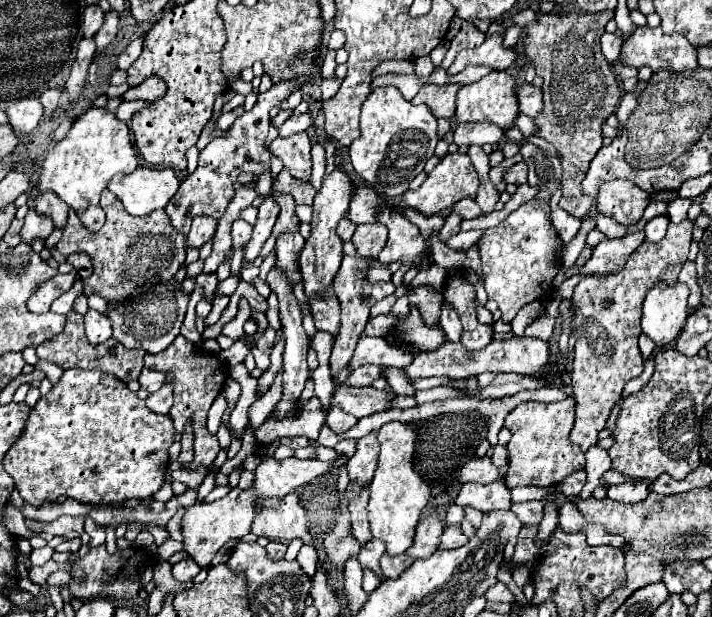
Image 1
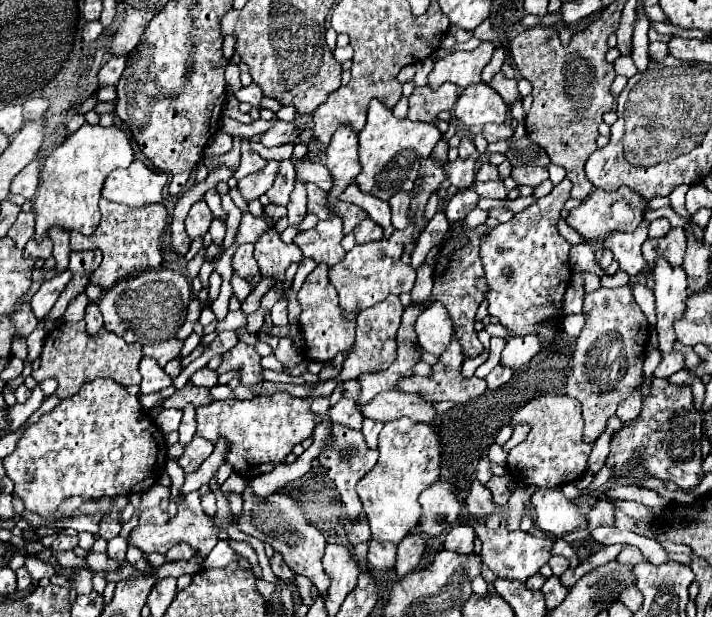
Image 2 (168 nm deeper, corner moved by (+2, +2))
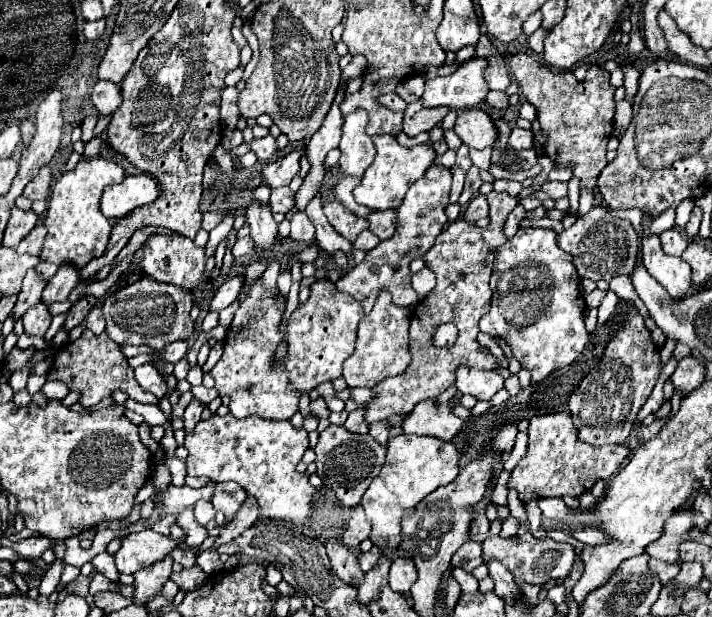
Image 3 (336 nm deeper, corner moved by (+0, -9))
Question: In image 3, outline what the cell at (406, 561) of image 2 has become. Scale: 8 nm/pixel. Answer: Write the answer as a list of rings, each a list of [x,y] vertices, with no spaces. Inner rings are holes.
[[[397,558],[391,564],[391,570],[389,570],[389,586],[395,592],[399,592],[399,594],[409,592],[411,584],[415,580],[417,580],[417,568],[415,568],[415,562],[411,558]]]

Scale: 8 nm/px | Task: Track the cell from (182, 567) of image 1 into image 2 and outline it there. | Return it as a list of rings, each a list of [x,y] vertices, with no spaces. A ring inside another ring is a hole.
[[[175,545],[173,549],[169,549],[169,553],[165,553],[167,561],[189,561],[193,559],[195,551],[189,545]]]

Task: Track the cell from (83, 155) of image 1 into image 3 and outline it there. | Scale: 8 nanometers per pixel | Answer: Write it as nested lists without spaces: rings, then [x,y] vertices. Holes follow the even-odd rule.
[[[97,156],[89,160],[81,158],[75,170],[65,172],[55,182],[55,186],[51,188],[51,196],[49,196],[47,216],[43,220],[47,228],[45,246],[43,246],[41,262],[35,268],[43,276],[45,284],[51,280],[51,276],[55,276],[55,272],[63,264],[71,264],[77,270],[81,270],[87,266],[87,262],[91,262],[93,258],[99,258],[105,252],[109,244],[111,222],[99,212],[99,198],[105,186],[119,184],[123,178],[125,178],[125,170],[119,164]]]

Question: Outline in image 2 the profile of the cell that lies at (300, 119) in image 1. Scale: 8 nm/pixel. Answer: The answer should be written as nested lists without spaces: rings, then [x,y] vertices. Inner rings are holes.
[[[277,121],[263,137],[261,143],[265,147],[277,147],[277,145],[285,145],[293,135],[295,135],[297,127],[295,121]]]

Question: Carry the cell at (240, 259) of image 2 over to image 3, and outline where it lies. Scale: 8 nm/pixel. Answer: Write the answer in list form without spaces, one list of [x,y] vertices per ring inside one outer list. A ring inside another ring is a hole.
[[[235,276],[235,278],[223,282],[223,286],[219,286],[219,290],[215,292],[209,310],[211,312],[219,312],[219,310],[227,308],[229,304],[233,304],[237,300],[237,296],[239,296],[239,290],[243,286],[243,280],[245,280],[243,276]]]

